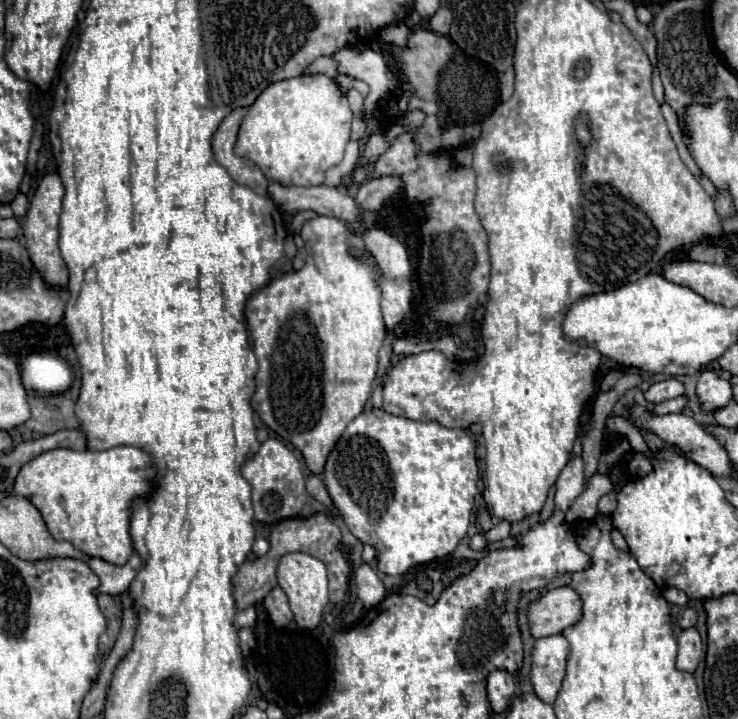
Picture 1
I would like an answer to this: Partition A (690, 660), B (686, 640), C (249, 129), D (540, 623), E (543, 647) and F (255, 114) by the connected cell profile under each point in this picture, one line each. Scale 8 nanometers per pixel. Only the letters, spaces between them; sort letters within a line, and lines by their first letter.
A B
C F
D
E

